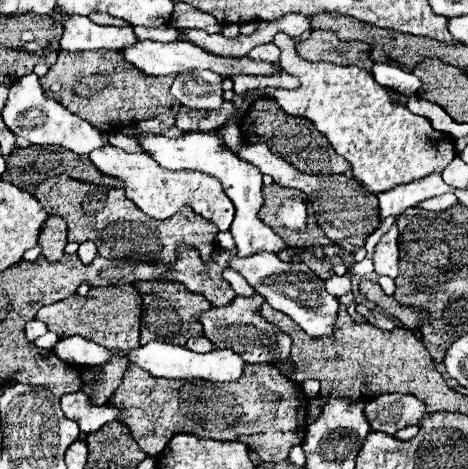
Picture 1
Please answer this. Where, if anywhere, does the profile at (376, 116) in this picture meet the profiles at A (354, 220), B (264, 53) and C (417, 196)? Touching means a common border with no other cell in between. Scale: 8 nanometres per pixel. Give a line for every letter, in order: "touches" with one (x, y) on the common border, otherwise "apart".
A: touches (364, 186)
B: touches (279, 48)
C: touches (408, 183)

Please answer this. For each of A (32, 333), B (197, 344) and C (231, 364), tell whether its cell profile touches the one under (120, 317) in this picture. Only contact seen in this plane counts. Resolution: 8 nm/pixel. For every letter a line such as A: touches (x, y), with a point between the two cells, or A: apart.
A: touches (43, 321)
B: apart
C: touches (132, 348)

